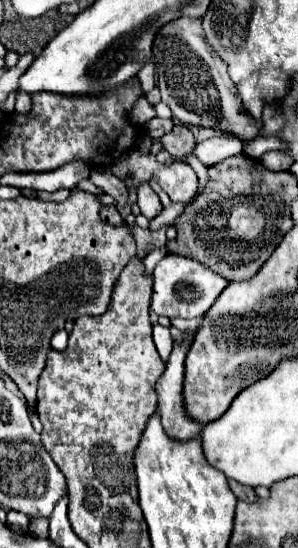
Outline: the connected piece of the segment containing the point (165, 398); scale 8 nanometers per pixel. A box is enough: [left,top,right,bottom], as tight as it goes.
[155,334,203,442]

